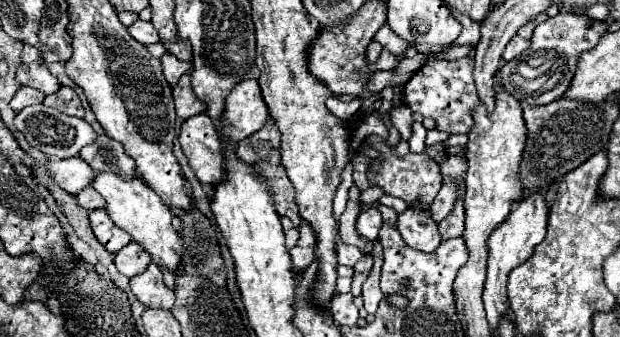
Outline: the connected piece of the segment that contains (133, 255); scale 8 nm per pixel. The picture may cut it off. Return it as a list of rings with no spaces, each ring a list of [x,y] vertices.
[[[131,241],[131,243],[125,245],[119,253],[115,253],[113,263],[115,263],[115,267],[117,267],[123,275],[135,277],[135,275],[139,275],[139,273],[143,273],[143,271],[147,269],[147,265],[151,263],[151,257],[145,255],[145,251],[143,251],[137,243]]]

